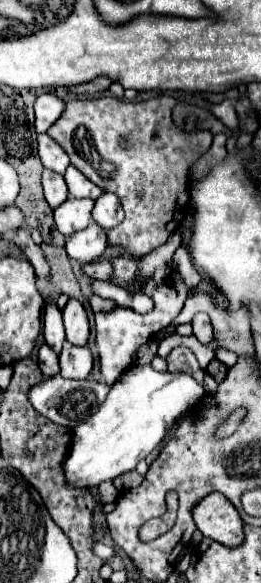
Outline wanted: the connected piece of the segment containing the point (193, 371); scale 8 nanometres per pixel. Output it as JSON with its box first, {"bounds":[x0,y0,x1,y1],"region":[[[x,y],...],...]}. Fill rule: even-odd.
{"bounds":[168,347,205,383],"region":[[[176,347],[170,355],[168,355],[168,371],[178,371],[178,367],[182,367],[182,371],[186,371],[188,375],[192,375],[198,383],[204,383],[205,370],[198,365],[194,353],[188,347]]]}

